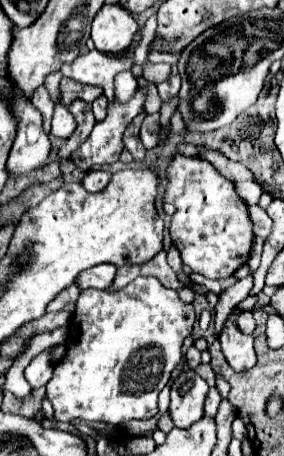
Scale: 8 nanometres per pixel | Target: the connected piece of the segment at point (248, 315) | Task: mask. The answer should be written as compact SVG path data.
M242 312L236 320L236 326L244 332L244 334L252 334L252 330L256 328L256 322L254 322L254 316L252 312Z

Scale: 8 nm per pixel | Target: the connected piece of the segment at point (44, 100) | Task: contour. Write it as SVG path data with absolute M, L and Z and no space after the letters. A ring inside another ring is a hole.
M44 88L44 94L34 94L32 104L36 106L36 110L42 114L42 122L44 122L44 130L50 132L50 120L52 120L52 98L48 96L48 90Z

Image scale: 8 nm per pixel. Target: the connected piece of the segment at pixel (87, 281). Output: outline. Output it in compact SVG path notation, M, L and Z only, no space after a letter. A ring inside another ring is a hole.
M98 264L96 268L84 270L80 272L80 276L76 276L76 286L80 290L88 290L88 288L98 288L98 290L106 290L116 276L116 266L112 264Z

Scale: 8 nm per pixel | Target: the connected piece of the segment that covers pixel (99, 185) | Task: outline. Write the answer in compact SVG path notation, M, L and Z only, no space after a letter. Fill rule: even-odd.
M96 170L96 172L88 172L86 176L84 176L84 180L82 180L82 184L84 184L84 188L88 190L88 192L102 192L106 186L108 186L108 182L110 182L110 172L104 172L104 170Z

